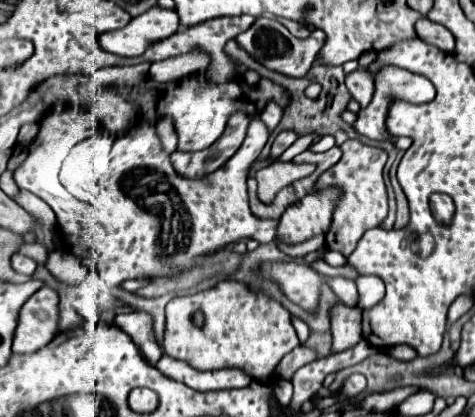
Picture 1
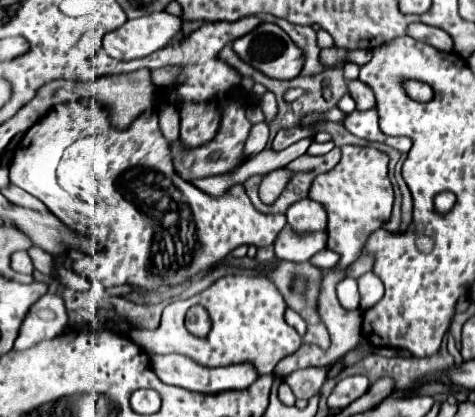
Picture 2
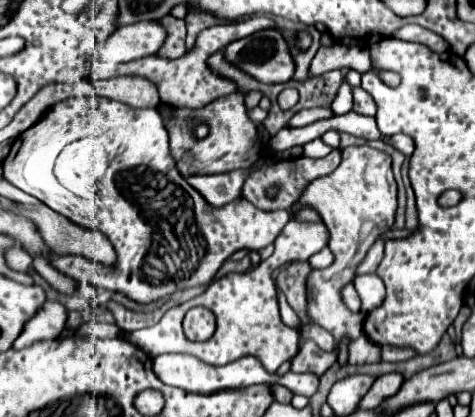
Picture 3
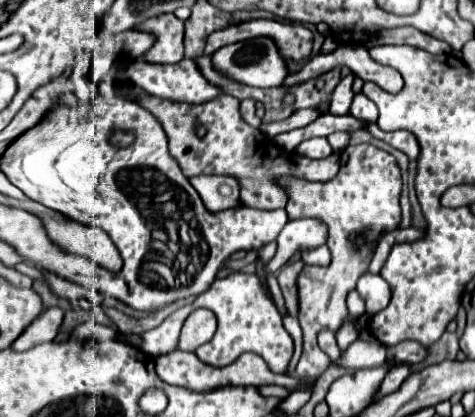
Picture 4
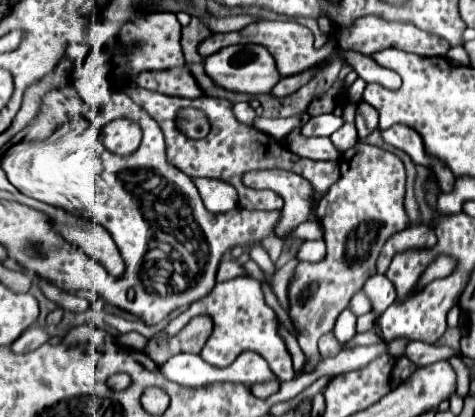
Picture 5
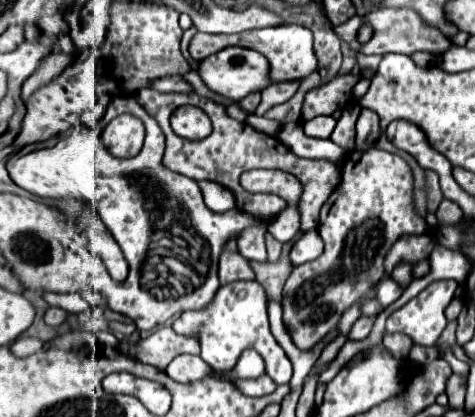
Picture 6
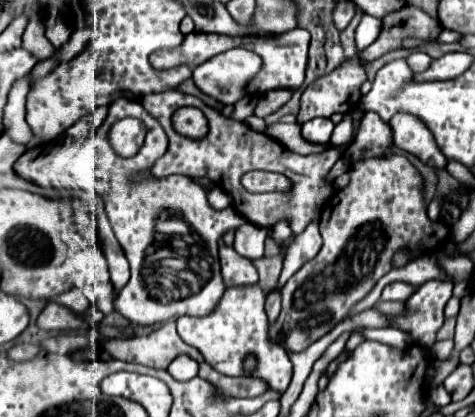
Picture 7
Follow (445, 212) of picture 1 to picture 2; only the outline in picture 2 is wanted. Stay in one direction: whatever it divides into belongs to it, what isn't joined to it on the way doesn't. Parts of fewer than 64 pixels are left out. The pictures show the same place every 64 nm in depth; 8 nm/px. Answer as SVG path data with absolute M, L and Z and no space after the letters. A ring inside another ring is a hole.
M444 192L444 194L438 194L434 198L434 206L436 206L436 212L444 214L444 212L450 212L450 208L454 206L456 202L456 196L452 196L452 192Z

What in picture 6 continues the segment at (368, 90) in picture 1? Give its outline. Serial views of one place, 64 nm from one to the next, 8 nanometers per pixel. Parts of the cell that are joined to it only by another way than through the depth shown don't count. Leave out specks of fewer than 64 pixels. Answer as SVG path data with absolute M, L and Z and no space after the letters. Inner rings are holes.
M362 108L358 122L356 122L356 148L364 150L368 146L372 146L372 142L380 136L380 124L378 124L378 116L376 112Z

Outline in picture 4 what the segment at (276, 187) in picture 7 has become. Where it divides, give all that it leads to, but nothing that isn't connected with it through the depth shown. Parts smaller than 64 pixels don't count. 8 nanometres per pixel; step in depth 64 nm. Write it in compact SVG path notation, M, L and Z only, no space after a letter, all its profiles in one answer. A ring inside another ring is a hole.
M372 144L348 146L340 154L342 166L338 174L328 182L308 182L300 178L284 178L282 184L288 188L288 218L320 218L328 226L328 248L332 262L326 268L306 266L298 280L300 292L300 326L304 330L304 350L294 370L296 376L318 378L332 360L316 346L316 334L320 330L338 332L344 322L352 322L358 332L364 330L360 318L350 316L346 310L346 294L354 290L356 280L366 272L374 244L384 232L390 232L400 222L400 168L392 154L374 148Z

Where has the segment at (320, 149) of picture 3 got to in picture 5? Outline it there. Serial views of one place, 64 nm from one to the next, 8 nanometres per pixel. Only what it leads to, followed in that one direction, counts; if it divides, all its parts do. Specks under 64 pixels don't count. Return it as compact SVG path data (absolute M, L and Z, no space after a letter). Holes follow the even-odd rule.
M292 132L286 136L288 148L296 152L298 156L310 158L310 160L338 160L340 152L334 148L330 138L302 138L298 132Z

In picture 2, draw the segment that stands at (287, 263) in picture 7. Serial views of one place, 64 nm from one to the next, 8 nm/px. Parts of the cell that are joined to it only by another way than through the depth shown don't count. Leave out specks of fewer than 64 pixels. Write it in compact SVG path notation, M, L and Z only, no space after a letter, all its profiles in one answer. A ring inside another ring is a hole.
M324 248L324 250L316 252L309 261L312 262L316 268L334 268L334 266L338 264L338 258L340 258L340 256L336 256L336 252Z

